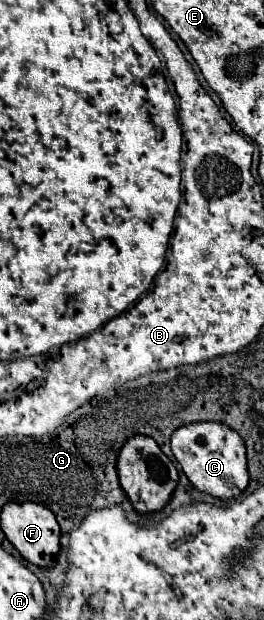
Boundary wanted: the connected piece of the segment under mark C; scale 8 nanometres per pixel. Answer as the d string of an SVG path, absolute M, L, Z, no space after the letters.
M190 423L178 427L170 437L170 449L180 463L186 477L192 485L204 493L212 493L222 499L230 499L240 495L248 485L248 469L246 469L246 449L242 437L226 427L224 423Z

